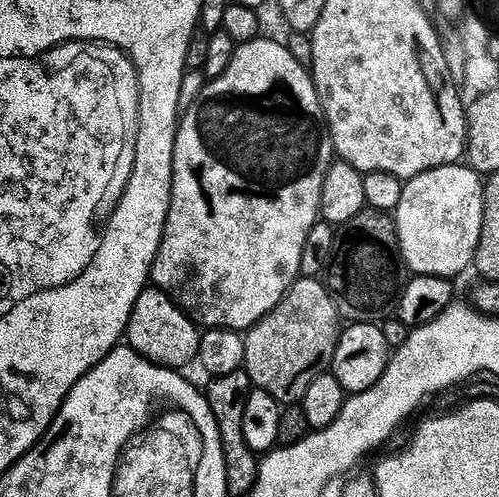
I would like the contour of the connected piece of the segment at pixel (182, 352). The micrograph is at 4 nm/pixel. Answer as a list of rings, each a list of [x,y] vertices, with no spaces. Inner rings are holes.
[[[146,288],[140,293],[126,331],[127,345],[131,346],[133,350],[138,351],[142,357],[148,359],[154,365],[166,366],[168,369],[177,372],[183,371],[185,369],[183,366],[188,366],[191,362],[195,363],[199,359],[201,337],[201,327],[172,301],[166,291],[159,288]]]

